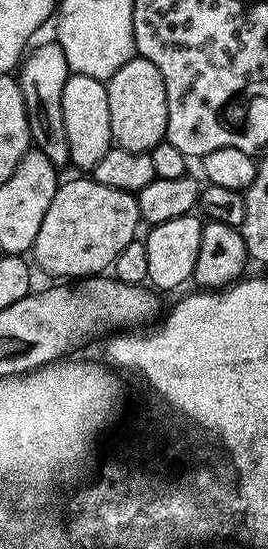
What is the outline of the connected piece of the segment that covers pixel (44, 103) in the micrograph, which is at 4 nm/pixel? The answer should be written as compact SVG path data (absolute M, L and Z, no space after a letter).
M50 41L41 43L35 51L31 50L22 59L17 81L23 93L23 103L27 109L34 149L45 152L45 156L49 156L49 160L54 166L63 168L63 165L66 167L71 161L69 140L65 136L65 120L61 112L61 92L67 83L69 71L65 52L59 47L58 41Z

